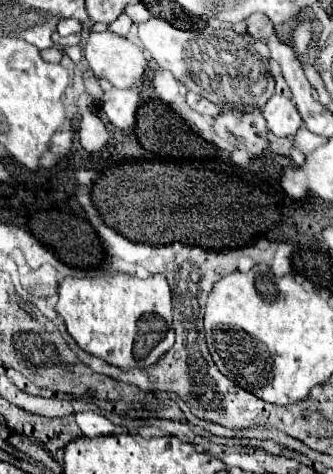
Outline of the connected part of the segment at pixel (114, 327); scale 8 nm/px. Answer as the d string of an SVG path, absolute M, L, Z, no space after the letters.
M98 274L98 278L64 278L58 286L56 312L64 318L68 334L76 344L92 356L118 366L120 370L148 368L158 362L174 346L172 328L172 290L164 274L156 274L148 280L140 280L124 274Z

